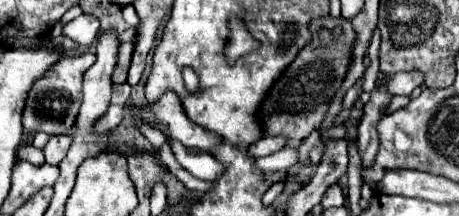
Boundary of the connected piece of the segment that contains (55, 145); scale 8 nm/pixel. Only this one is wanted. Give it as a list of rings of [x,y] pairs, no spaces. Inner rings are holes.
[[[54,135],[54,137],[50,137],[48,145],[44,147],[46,163],[50,163],[50,165],[58,165],[58,163],[64,159],[64,155],[66,155],[70,143],[72,143],[72,141],[70,141],[68,135]]]

